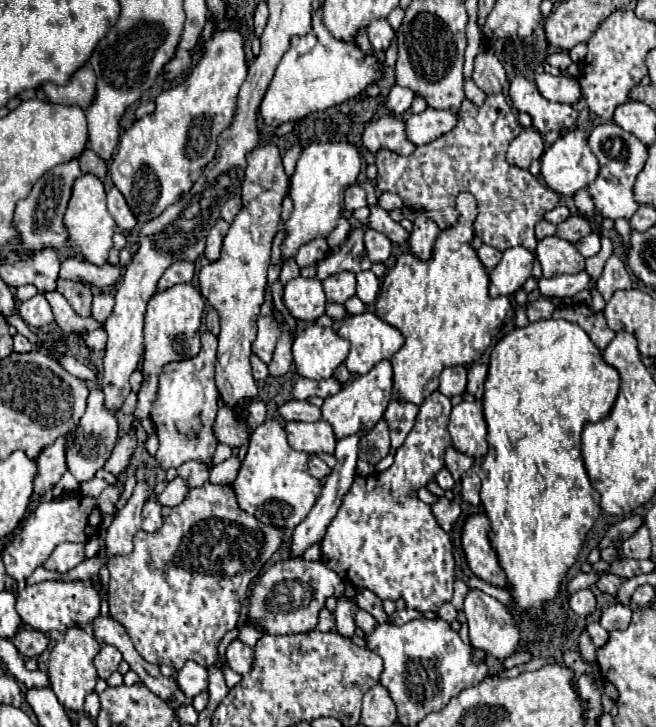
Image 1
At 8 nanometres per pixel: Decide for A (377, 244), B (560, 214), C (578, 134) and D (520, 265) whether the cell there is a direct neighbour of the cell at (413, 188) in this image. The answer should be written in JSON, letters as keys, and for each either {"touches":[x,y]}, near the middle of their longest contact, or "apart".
{"A":"apart","B":{"touches":[552,209]},"C":{"touches":[549,187]},"D":{"touches":[520,246]}}

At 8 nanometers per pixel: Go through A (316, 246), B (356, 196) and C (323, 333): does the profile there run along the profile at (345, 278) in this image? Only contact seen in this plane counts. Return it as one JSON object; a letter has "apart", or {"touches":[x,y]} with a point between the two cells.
{"A":"apart","B":"apart","C":"apart"}

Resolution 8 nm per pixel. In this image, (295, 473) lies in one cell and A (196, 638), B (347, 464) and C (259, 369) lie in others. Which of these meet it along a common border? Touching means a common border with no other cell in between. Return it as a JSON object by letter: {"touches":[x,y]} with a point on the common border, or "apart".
{"A":{"touches":[251,514]},"B":{"touches":[311,508]},"C":"apart"}

